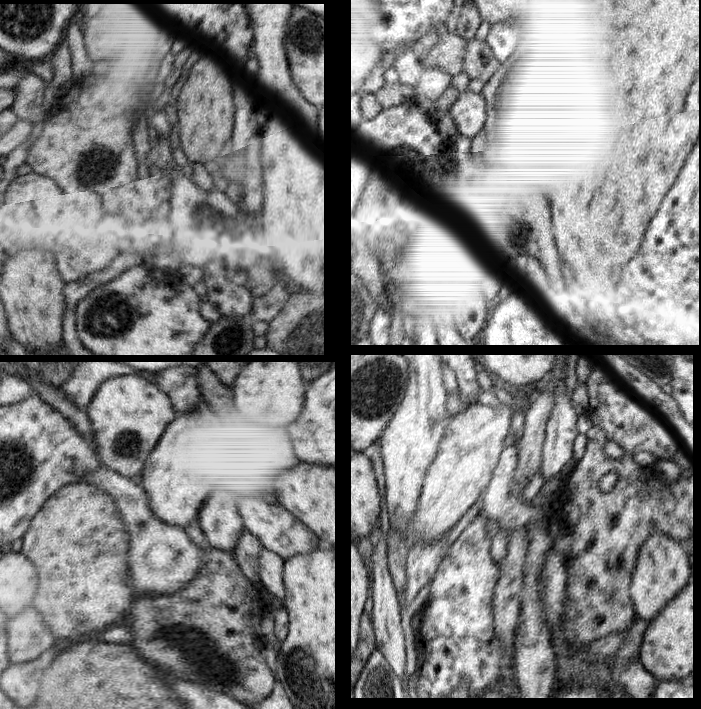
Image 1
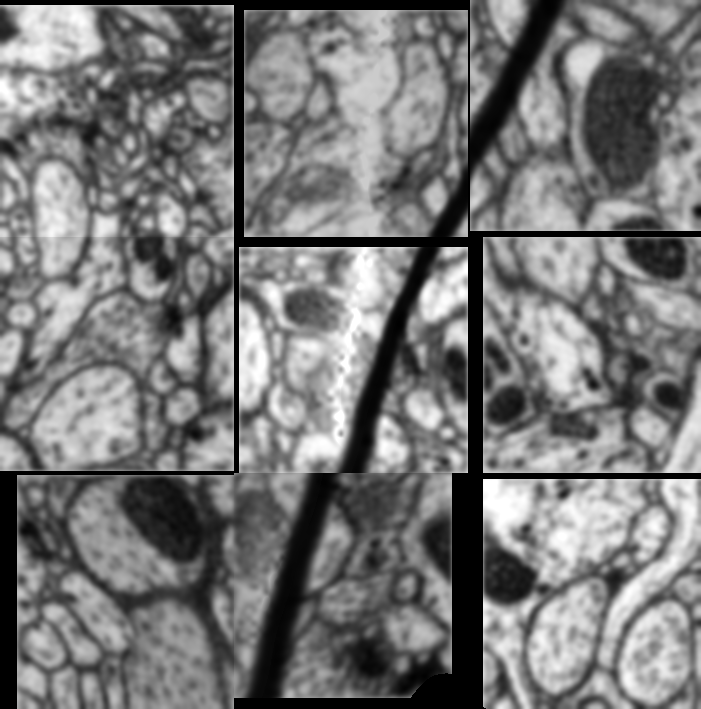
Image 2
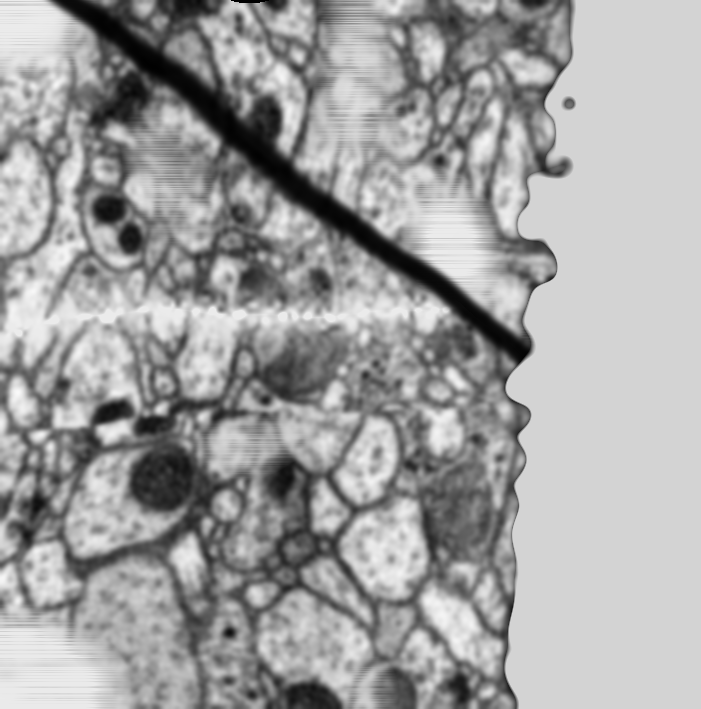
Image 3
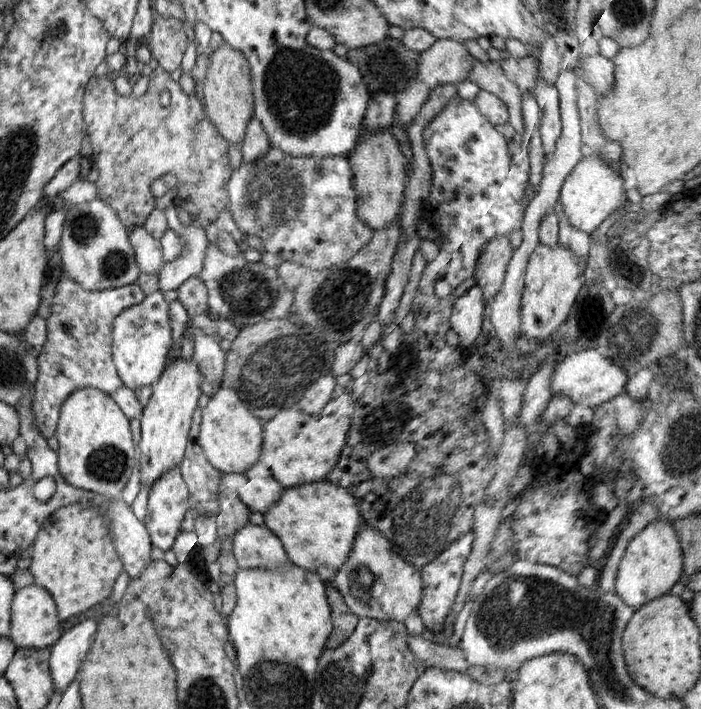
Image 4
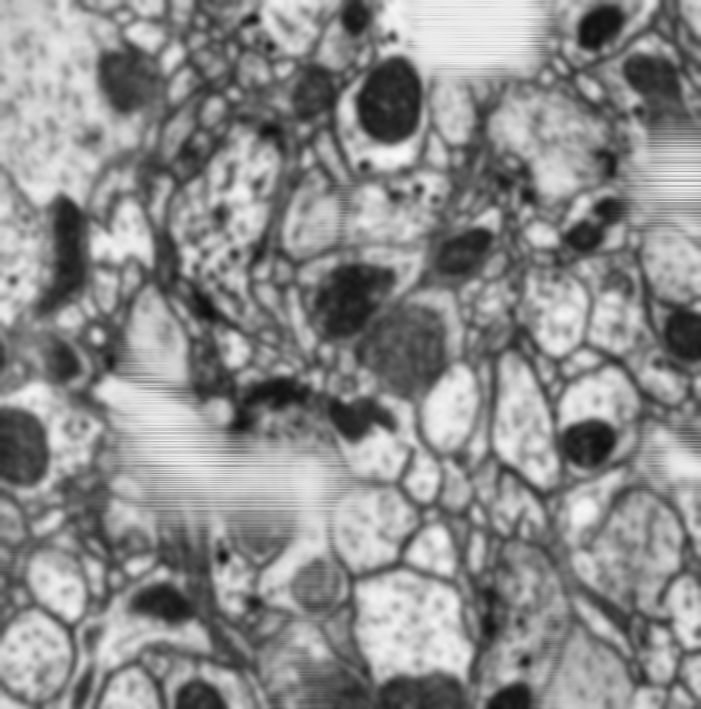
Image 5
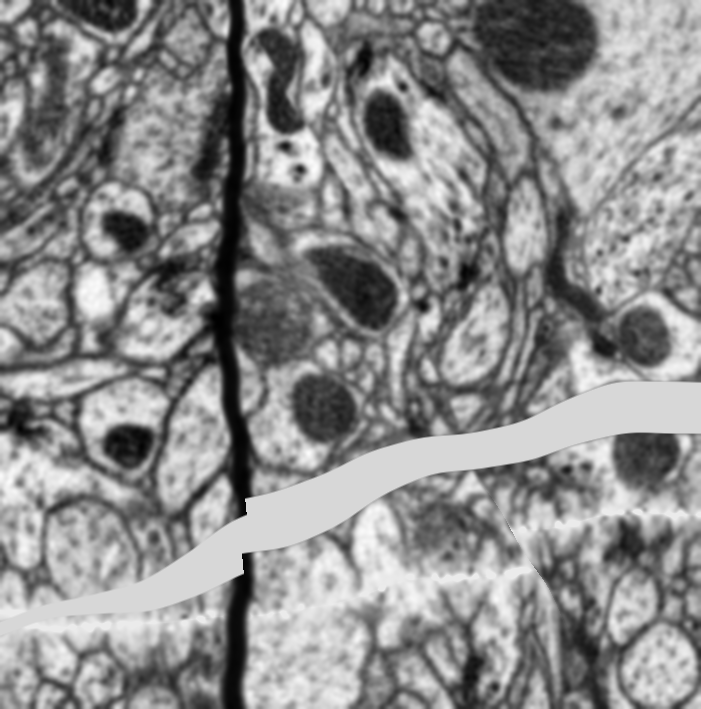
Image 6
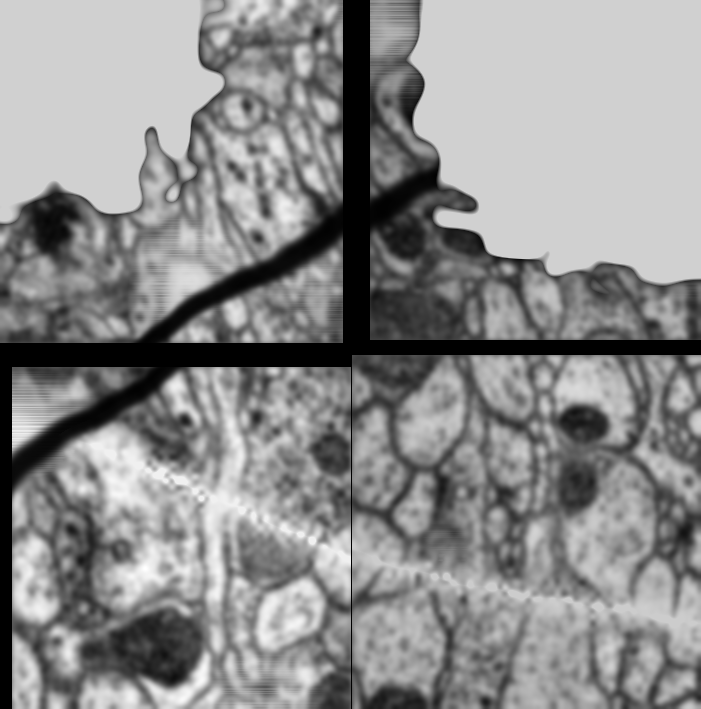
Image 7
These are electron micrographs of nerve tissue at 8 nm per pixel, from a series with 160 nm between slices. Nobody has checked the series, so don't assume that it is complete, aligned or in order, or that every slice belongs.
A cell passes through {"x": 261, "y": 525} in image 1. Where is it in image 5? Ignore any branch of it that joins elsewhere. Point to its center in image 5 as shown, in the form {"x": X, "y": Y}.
{"x": 432, "y": 551}

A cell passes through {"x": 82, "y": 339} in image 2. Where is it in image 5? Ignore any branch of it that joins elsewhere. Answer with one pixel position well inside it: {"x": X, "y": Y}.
{"x": 617, "y": 324}

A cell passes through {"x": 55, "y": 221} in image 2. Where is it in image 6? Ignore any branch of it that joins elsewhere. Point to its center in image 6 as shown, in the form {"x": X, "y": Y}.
{"x": 36, "y": 308}

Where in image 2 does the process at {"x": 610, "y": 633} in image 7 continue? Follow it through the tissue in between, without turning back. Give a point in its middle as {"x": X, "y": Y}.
{"x": 110, "y": 675}

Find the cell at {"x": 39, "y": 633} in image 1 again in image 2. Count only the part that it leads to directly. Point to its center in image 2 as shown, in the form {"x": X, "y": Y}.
{"x": 94, "y": 698}

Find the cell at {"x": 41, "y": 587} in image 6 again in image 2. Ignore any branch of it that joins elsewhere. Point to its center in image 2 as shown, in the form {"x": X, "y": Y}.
{"x": 105, "y": 620}

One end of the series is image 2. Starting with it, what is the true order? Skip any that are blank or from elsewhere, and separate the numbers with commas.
2, 3, 7, 4, 5, 6, 1

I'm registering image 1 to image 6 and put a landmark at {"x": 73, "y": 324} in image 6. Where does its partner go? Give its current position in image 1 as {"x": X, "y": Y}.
{"x": 58, "y": 298}

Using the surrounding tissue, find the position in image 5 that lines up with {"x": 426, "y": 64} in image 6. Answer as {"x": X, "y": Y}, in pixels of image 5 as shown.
{"x": 201, "y": 137}

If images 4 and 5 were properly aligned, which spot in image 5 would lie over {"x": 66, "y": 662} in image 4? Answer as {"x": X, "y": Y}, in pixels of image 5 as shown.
{"x": 624, "y": 647}

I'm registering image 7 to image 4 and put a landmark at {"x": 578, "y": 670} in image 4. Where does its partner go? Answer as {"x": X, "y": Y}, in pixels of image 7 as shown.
{"x": 91, "y": 705}

